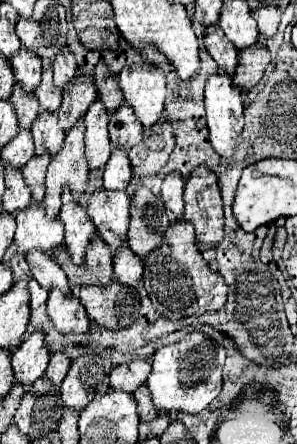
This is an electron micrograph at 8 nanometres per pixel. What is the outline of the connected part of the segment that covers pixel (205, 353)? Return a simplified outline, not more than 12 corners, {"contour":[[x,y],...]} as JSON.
{"contour":[[200,333],[158,349],[158,413],[196,415],[220,393],[224,347]]}

